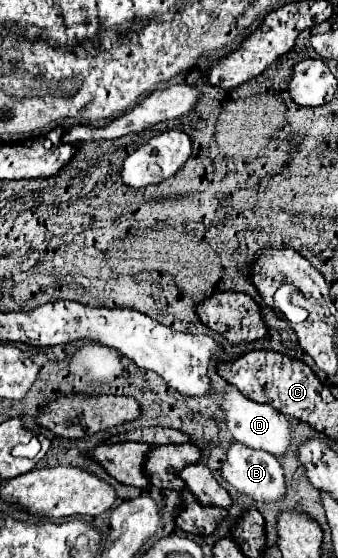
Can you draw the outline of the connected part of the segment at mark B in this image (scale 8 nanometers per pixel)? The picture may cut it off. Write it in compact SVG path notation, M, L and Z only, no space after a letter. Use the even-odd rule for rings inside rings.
M231 441L227 449L227 459L221 467L221 475L239 493L251 495L257 501L277 501L285 495L285 477L283 477L283 467L279 465L279 461L271 453L261 449L251 449L239 441Z

